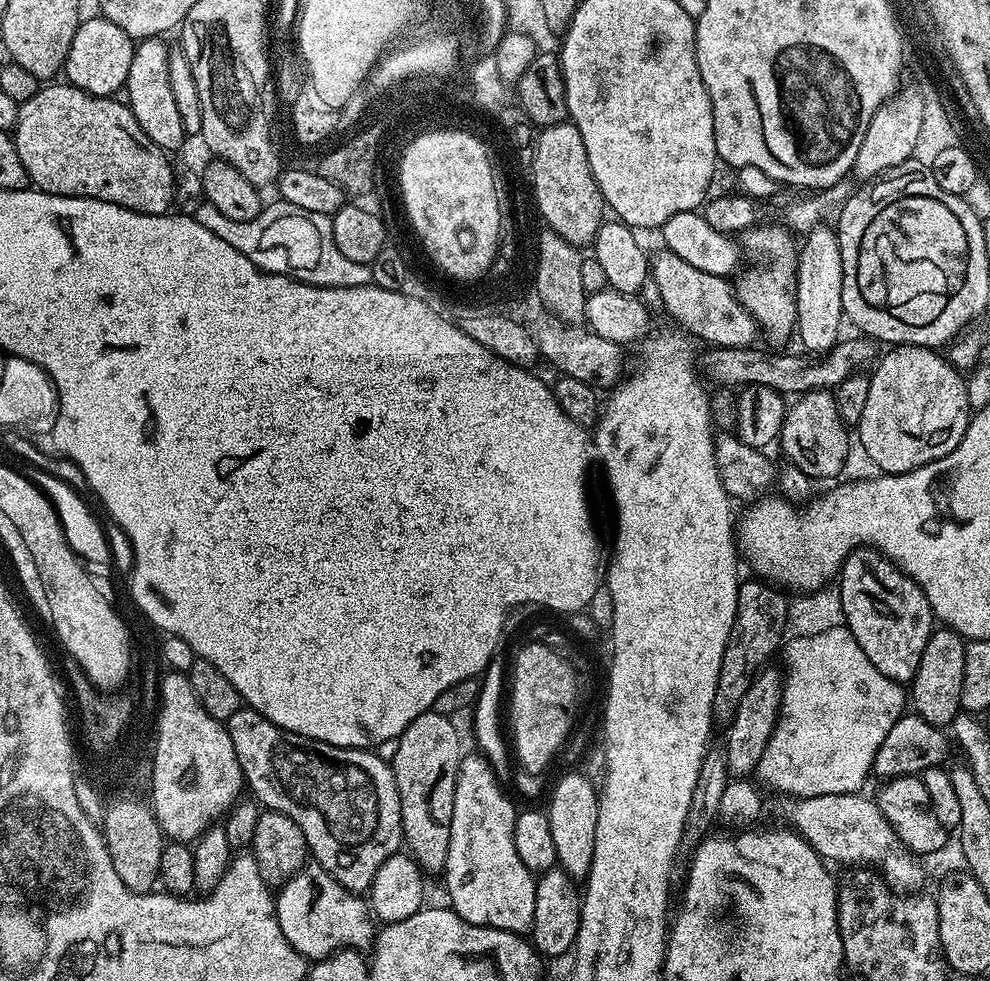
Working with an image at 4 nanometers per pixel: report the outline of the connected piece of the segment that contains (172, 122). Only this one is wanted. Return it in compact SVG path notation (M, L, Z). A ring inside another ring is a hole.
M160 38L151 40L141 40L135 45L132 61L130 62L130 74L126 85L126 103L134 118L138 118L138 126L142 126L142 134L150 138L150 142L157 144L169 154L175 154L176 151L185 147L186 133L182 126L182 118L178 114L178 106L174 102L174 90L170 86L170 66L168 65L169 45L164 45L165 41Z

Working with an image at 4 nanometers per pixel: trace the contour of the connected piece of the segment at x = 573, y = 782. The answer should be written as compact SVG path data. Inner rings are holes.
M579 771L564 776L552 792L552 801L546 805L550 834L556 847L556 863L566 875L580 882L587 877L594 862L594 830L598 830L600 797L598 789Z

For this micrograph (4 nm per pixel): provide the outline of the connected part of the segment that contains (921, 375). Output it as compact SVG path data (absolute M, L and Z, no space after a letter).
M898 344L889 347L887 351L871 369L870 390L867 391L866 406L863 407L856 431L865 454L880 468L878 470L885 475L896 475L908 473L952 453L968 429L970 409L965 377L947 355L935 348L923 348L917 344Z

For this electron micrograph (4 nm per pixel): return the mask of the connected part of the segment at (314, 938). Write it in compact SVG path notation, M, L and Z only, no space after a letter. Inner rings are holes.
M306 863L300 872L279 885L274 899L282 934L309 961L325 960L342 948L368 950L373 947L378 928L372 925L374 915L365 897L346 890L320 864Z

